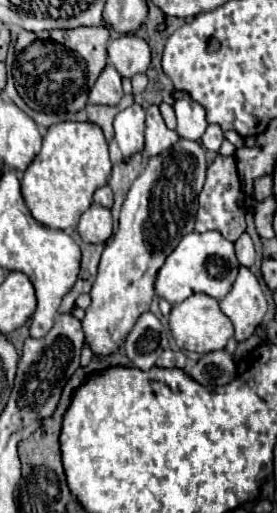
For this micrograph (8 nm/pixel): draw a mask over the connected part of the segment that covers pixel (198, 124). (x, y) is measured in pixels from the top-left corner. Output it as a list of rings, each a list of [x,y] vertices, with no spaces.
[[[175,92],[175,114],[177,114],[177,132],[181,138],[199,142],[207,122],[205,122],[205,110],[203,106],[195,104],[189,96],[183,96],[181,92]]]

